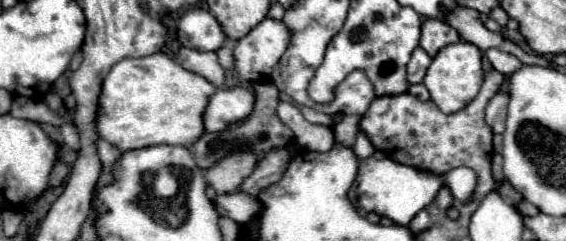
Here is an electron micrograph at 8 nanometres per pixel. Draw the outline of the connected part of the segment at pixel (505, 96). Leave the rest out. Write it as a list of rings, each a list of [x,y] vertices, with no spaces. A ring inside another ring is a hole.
[[[499,91],[487,105],[485,119],[491,125],[493,133],[503,133],[505,129],[505,117],[507,117],[507,103],[509,103],[509,93]]]

